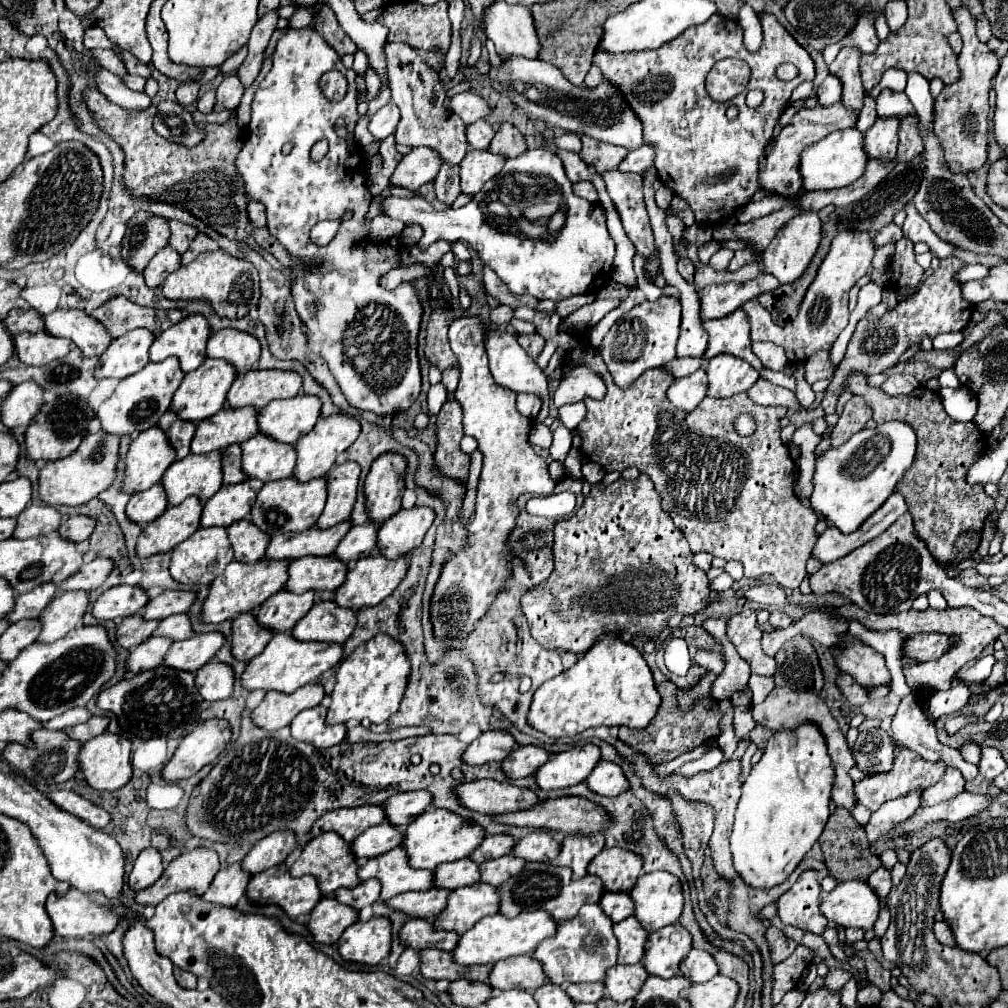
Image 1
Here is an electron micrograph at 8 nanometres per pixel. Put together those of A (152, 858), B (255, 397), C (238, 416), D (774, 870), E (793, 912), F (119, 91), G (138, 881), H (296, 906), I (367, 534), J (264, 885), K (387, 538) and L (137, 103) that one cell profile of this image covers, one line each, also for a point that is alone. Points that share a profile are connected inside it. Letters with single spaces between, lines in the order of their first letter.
A G
B
C
D
E
F L
H J
I
K

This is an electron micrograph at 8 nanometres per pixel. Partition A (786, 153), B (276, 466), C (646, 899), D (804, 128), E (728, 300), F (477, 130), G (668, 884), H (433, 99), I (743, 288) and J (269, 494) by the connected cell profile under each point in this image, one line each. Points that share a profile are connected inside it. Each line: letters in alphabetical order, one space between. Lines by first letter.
A D
B
C G
E I
F
H
J

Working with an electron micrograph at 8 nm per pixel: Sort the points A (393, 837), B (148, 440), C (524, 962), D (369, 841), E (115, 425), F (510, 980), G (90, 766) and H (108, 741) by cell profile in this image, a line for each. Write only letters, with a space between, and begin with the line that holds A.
A D
B
C F
E
G H

